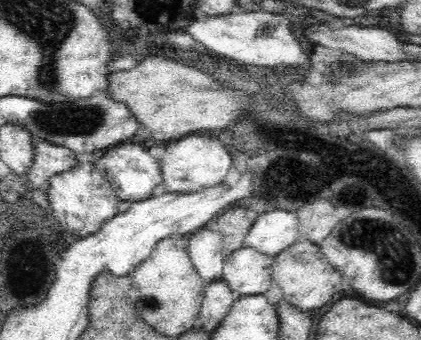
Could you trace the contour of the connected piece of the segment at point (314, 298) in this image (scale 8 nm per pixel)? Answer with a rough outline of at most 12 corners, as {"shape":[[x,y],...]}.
{"shape":[[311,242],[274,260],[272,284],[297,308],[341,296],[343,282]]}

